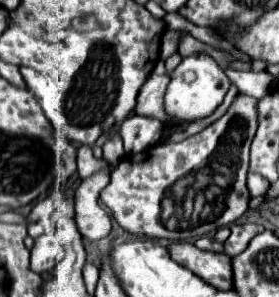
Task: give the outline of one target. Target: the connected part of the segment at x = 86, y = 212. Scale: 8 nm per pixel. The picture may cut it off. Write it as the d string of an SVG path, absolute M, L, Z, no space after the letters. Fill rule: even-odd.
M96 173L94 177L82 181L82 185L76 189L75 222L82 237L89 240L107 236L112 227L110 216L96 203L98 193L108 185L108 179L108 173ZM96 219L102 219L102 225Z

